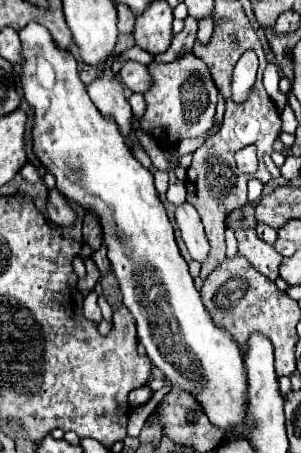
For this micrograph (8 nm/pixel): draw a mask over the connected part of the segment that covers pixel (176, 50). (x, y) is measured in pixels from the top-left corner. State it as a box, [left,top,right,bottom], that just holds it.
[154,16,198,62]

